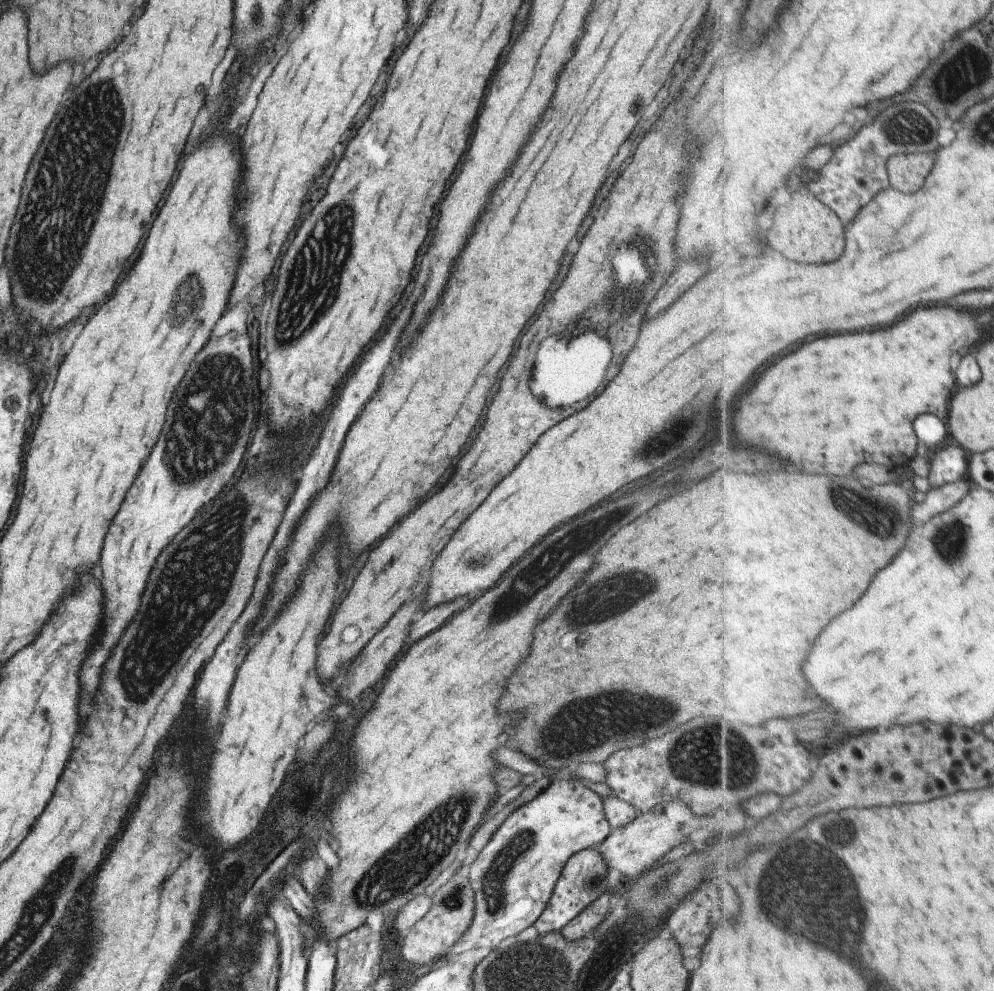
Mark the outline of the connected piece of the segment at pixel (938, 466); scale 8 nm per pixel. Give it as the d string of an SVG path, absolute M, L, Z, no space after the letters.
M961 445L939 450L930 462L929 481L935 487L942 487L967 478L969 457L970 454Z

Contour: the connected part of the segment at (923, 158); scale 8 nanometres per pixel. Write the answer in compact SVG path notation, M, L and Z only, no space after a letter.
M901 153L888 162L890 183L901 192L919 192L935 166L934 155L925 153Z

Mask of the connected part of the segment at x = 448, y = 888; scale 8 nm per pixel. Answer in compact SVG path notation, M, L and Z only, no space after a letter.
M455 872L445 884L434 891L431 900L429 910L410 926L407 936L402 940L403 958L419 966L437 966L437 960L444 958L444 952L460 939L469 926L474 909L474 892L469 884L467 872Z

